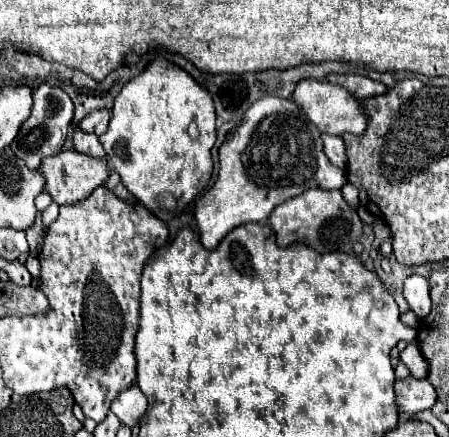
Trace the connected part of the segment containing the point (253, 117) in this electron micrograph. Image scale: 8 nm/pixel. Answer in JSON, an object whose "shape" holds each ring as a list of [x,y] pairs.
{"shape":[[[262,97],[244,113],[244,119],[234,127],[226,141],[220,147],[220,171],[216,183],[198,199],[196,203],[196,227],[200,243],[206,249],[214,249],[228,231],[242,223],[266,223],[272,209],[296,195],[302,195],[308,189],[340,189],[346,183],[346,171],[328,163],[318,129],[304,117],[304,113],[290,103],[290,99],[280,97]]]}

